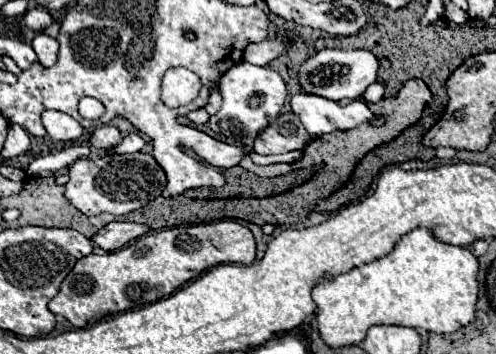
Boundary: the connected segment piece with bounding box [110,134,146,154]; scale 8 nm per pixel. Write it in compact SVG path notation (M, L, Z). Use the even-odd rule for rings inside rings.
M128 134L128 136L124 136L124 142L120 144L120 146L116 146L116 148L112 148L110 152L114 152L114 154L124 154L124 152L140 152L142 148L144 148L144 140L138 136L138 134Z

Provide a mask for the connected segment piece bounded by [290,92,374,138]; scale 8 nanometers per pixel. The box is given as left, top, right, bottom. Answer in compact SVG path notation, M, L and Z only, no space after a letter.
M304 92L290 98L290 108L312 138L336 130L352 130L362 122L374 120L372 110L364 102L354 100L346 106L340 106L338 102L328 102L326 98L316 98Z

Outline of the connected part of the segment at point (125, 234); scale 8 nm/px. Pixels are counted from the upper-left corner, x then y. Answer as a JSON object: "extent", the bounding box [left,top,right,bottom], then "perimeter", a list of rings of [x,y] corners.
{"extent":[92,222,148,252],"perimeter":[[[110,222],[104,228],[100,228],[94,236],[92,242],[96,246],[100,246],[106,252],[118,250],[124,244],[128,244],[130,240],[146,234],[148,228],[144,224],[136,224],[136,222]]]}

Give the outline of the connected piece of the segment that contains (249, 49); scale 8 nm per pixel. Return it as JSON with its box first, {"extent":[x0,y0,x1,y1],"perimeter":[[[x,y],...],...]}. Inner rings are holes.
{"extent":[242,36,288,66],"perimeter":[[[274,36],[274,38],[266,38],[262,42],[252,42],[244,48],[242,60],[256,64],[256,66],[268,66],[272,60],[280,58],[288,48],[288,40],[284,40],[282,36]]]}

